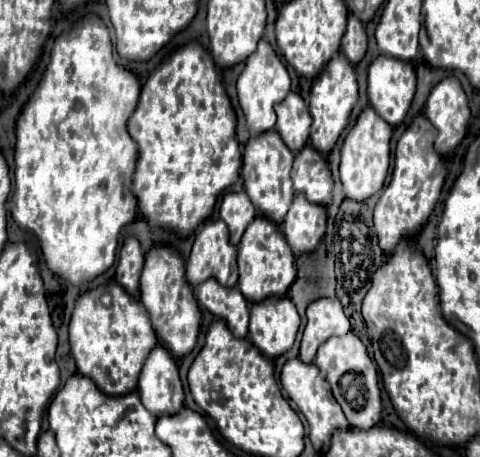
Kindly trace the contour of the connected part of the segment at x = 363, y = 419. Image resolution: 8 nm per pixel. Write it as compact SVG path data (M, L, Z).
M349 331L343 337L329 337L317 351L315 365L325 373L335 399L341 403L349 425L369 429L381 421L381 395L379 395L379 379L377 367L373 365L365 345L361 339Z

